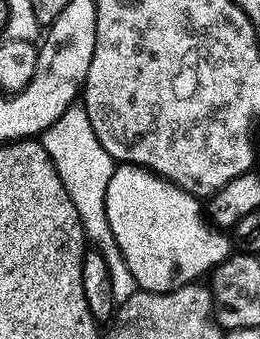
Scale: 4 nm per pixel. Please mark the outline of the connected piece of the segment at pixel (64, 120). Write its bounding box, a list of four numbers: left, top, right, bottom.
[40,104,139,303]

